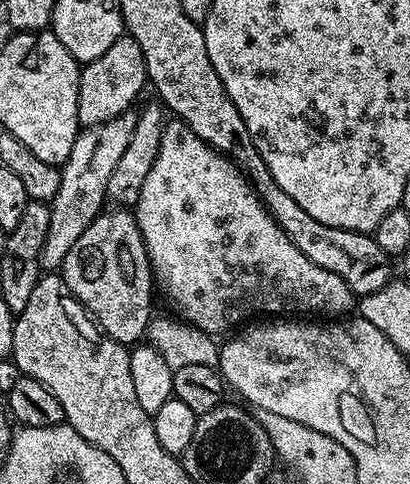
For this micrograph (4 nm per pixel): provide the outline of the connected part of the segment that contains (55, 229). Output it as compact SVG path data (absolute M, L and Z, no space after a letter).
M134 111L123 112L109 122L101 122L84 127L69 150L69 158L61 166L61 190L49 202L49 232L41 250L40 265L47 270L62 269L65 254L73 250L73 242L85 234L85 230L99 217L105 208L105 193L109 186L109 177L113 175L129 138L133 138L133 126L137 126L137 115Z

